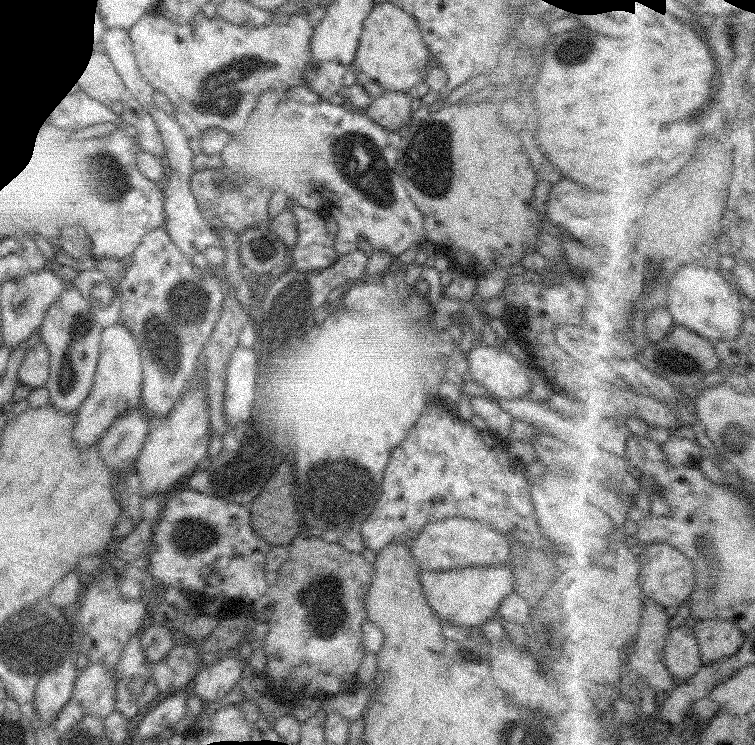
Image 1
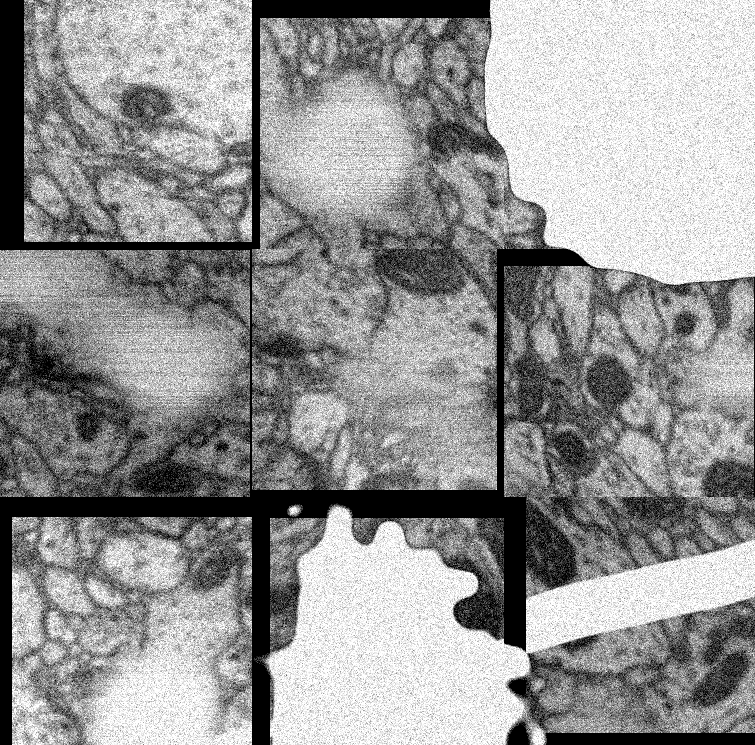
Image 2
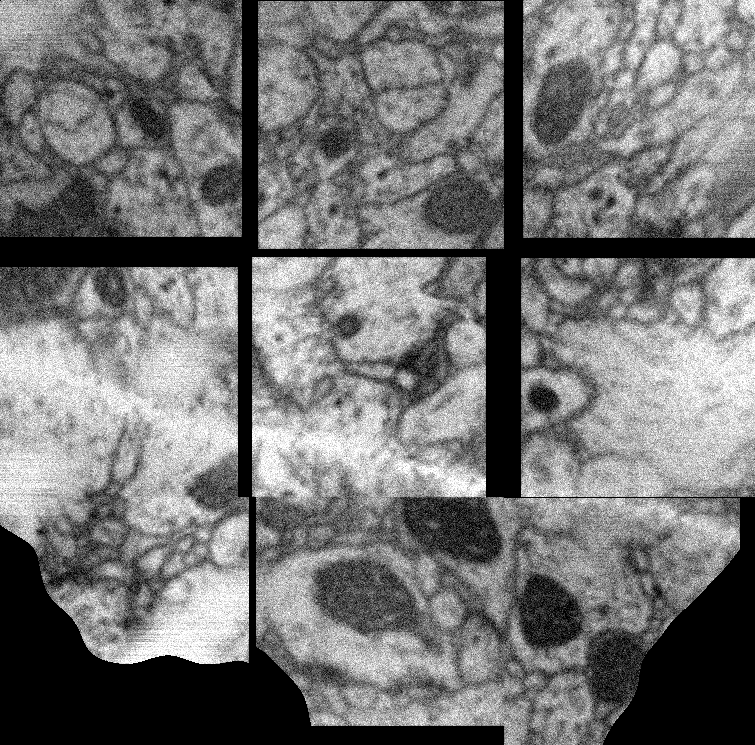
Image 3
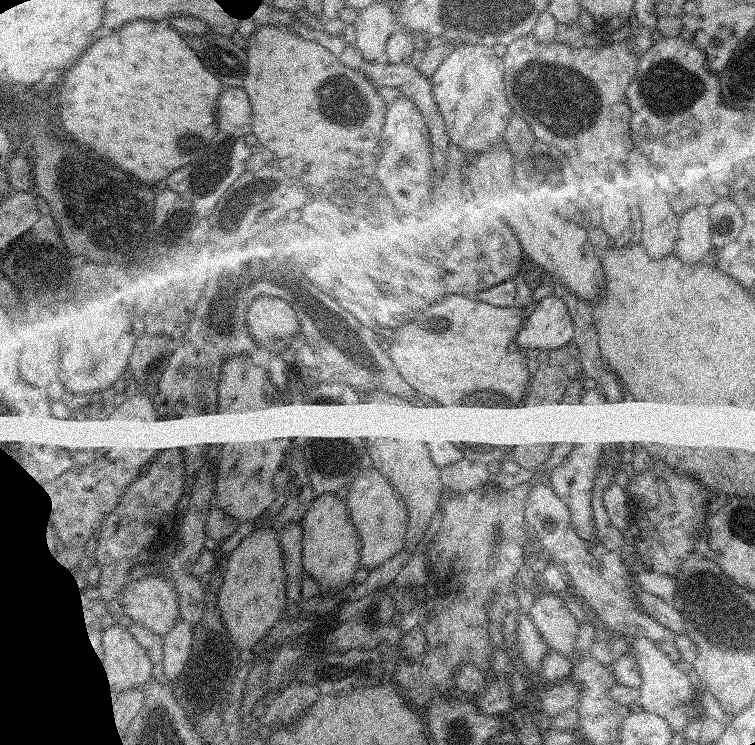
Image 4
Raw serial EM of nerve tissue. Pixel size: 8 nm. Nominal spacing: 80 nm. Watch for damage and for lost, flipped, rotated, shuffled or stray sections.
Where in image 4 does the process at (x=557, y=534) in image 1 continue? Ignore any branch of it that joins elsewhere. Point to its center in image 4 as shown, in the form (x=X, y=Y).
(x=256, y=463)

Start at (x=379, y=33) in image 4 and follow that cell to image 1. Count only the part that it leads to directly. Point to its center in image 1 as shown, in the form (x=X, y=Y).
(x=391, y=110)

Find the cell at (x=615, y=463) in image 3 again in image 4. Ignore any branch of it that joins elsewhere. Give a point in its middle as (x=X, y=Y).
(x=660, y=226)

